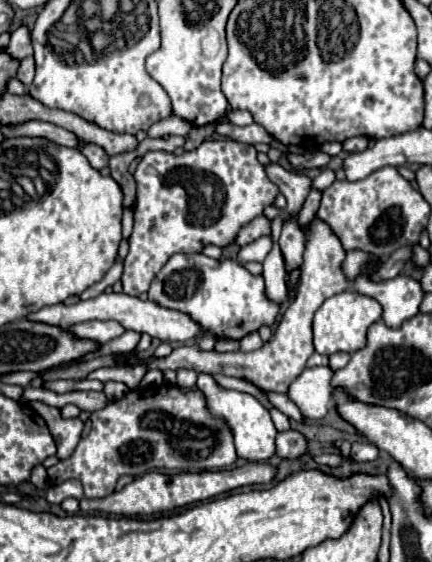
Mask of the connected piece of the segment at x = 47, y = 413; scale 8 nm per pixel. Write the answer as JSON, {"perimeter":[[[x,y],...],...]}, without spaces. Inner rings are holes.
{"perimeter":[[[31,402],[31,408],[43,416],[43,420],[49,426],[49,432],[57,444],[57,458],[69,458],[73,454],[73,448],[77,446],[83,430],[83,422],[79,418],[63,420],[59,414],[59,408],[51,408],[41,402]]]}

